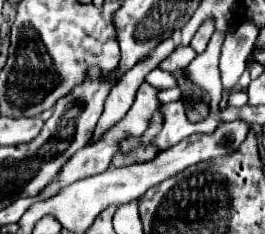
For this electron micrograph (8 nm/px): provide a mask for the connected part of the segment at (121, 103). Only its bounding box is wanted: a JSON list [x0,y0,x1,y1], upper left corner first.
[91,40,175,142]

